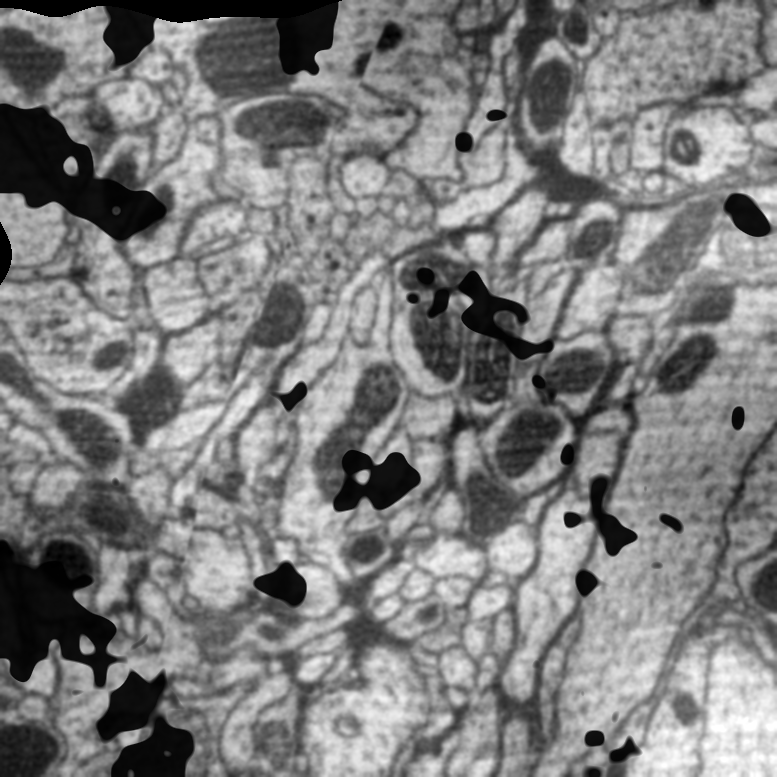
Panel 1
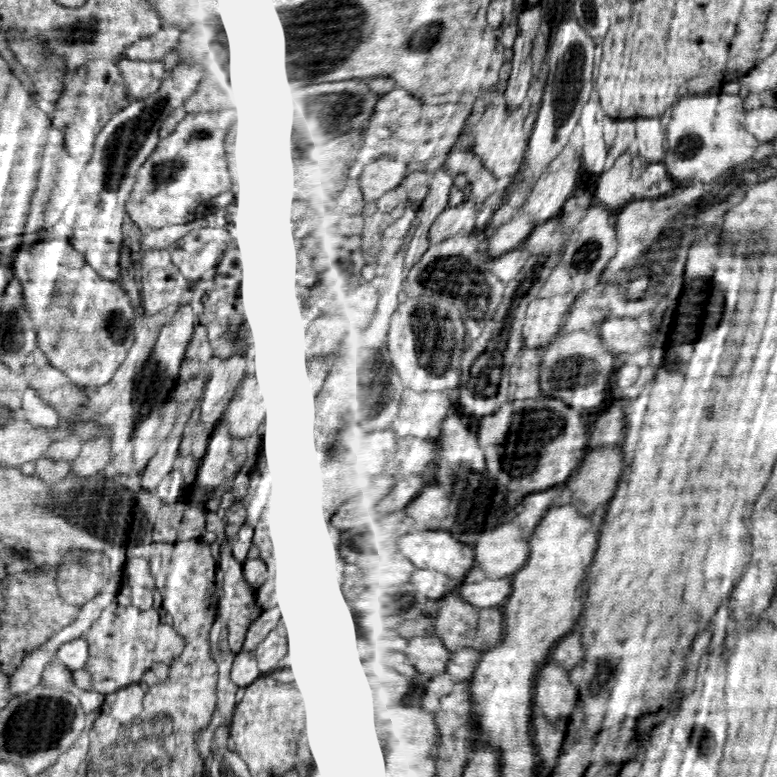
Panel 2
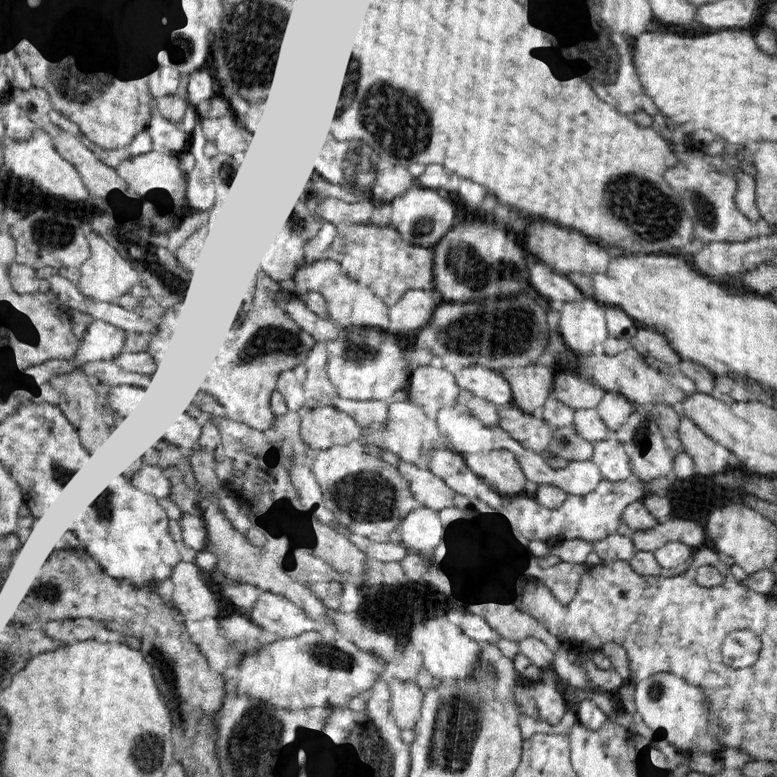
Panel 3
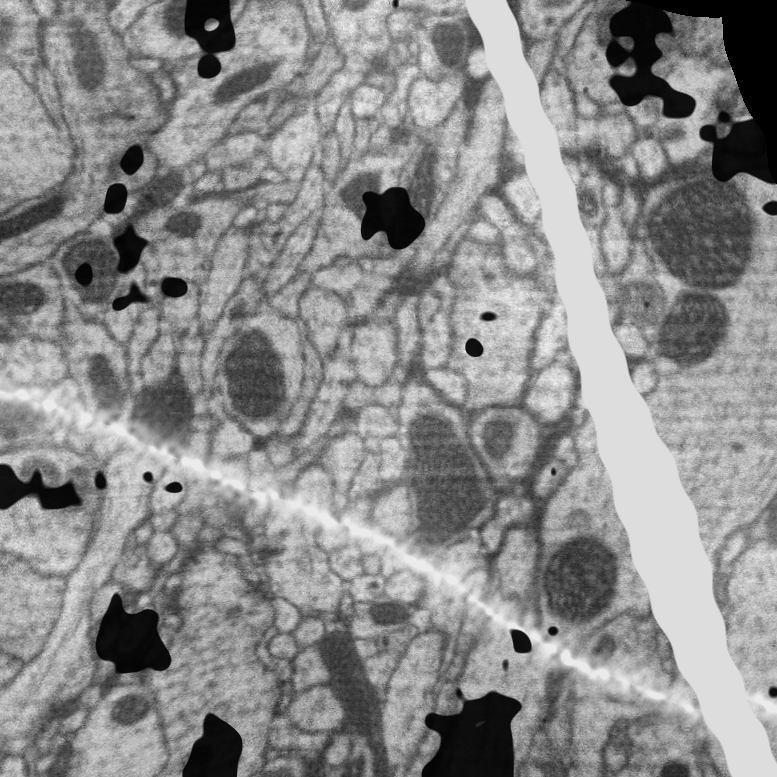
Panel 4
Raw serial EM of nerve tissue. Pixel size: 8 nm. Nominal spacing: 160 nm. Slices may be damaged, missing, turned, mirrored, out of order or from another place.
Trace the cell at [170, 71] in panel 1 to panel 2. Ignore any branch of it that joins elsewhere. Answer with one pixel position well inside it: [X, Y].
[153, 50]

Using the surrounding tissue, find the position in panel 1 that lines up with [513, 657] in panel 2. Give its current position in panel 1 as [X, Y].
[528, 654]

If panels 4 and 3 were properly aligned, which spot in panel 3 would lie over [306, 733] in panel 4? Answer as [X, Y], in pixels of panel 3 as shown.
[767, 554]

